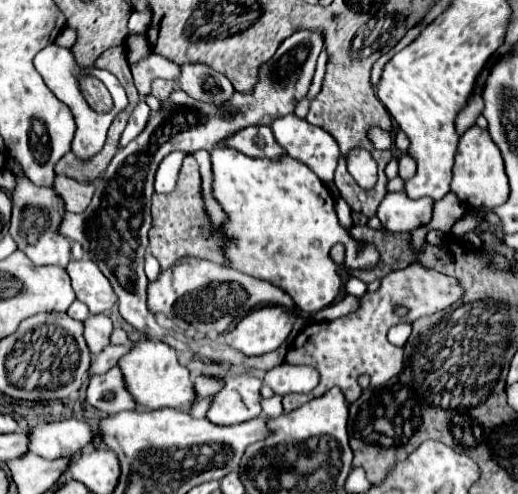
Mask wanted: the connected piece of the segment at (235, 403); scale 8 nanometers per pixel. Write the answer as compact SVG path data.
M189 359L183 363L189 371L199 371L201 375L207 375L207 377L213 377L217 381L223 383L223 389L213 397L211 405L209 405L209 411L207 411L207 419L215 425L235 425L235 423L243 423L243 421L249 421L249 419L255 419L261 415L261 395L259 395L259 389L261 389L261 379L249 375L249 373L237 373L237 371L231 371L229 367L225 365L217 365L217 363L209 363L205 369L203 369L203 361L201 359Z

